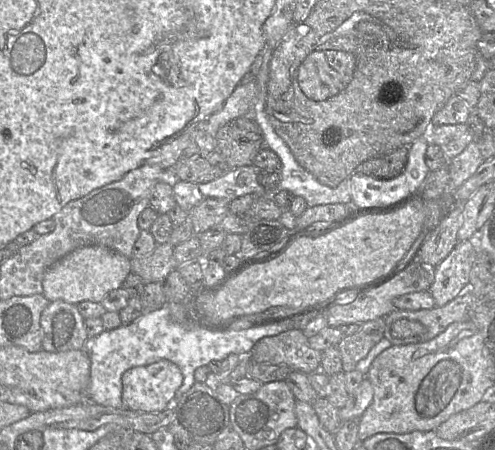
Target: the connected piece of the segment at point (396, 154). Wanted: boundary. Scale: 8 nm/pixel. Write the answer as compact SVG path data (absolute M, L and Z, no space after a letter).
M401 146L385 155L359 164L355 172L378 179L393 179L401 174L408 160L409 146Z

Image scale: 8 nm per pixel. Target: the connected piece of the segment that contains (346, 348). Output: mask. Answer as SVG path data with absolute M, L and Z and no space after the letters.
M376 318L362 324L359 331L352 335L344 336L338 344L341 354L343 372L356 369L357 363L363 359L370 349L384 337L385 321L384 318Z

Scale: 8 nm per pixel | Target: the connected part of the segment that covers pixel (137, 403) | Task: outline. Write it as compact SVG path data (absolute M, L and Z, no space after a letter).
M166 359L133 367L122 375L123 407L145 413L162 412L172 406L182 382L179 367Z

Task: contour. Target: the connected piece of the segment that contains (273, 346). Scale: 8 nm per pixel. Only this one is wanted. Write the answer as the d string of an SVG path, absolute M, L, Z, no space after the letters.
M291 329L259 340L250 352L253 362L287 365L293 371L310 375L321 371L321 352L309 346L302 330Z

